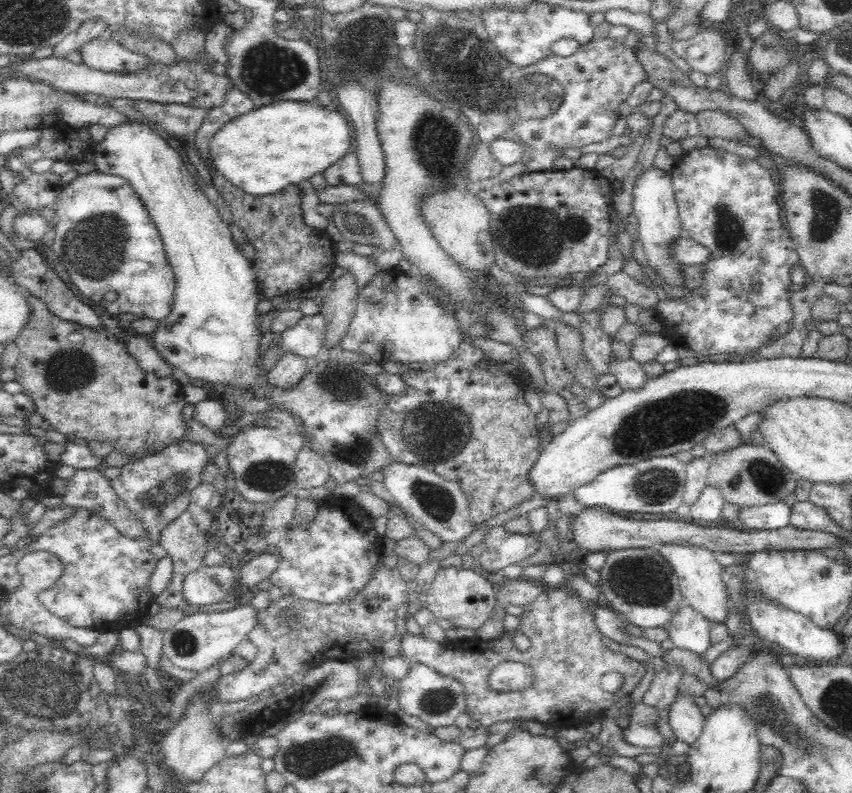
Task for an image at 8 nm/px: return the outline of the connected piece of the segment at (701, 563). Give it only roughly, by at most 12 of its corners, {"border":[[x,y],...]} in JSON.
{"border":[[660,544],[685,603],[726,622],[731,602],[716,554]]}

